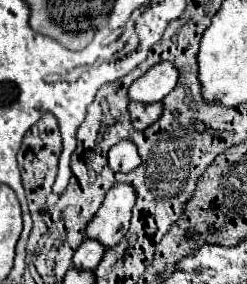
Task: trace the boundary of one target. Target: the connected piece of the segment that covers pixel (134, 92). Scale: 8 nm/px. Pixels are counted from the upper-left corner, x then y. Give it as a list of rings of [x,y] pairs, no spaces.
[[[158,63],[130,85],[128,97],[136,103],[158,103],[174,89],[176,79],[178,73],[172,63]]]

